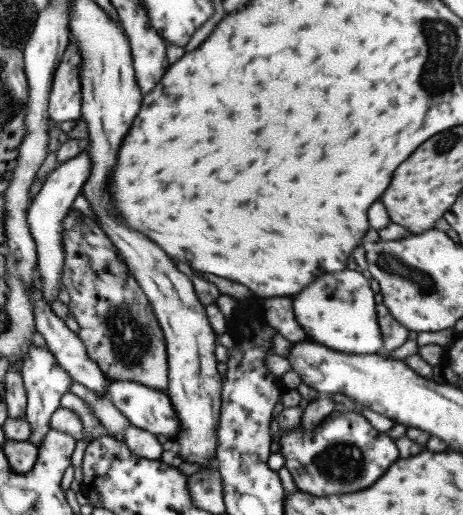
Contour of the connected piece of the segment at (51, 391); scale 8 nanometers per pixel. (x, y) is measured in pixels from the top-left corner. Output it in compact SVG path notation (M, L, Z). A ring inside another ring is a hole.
M30 344L30 348L28 348L28 352L26 352L18 372L20 373L21 382L26 394L24 416L30 428L32 428L27 440L38 447L40 442L42 442L42 438L44 438L44 434L51 429L48 425L50 415L59 407L58 401L70 389L73 381L66 374L66 371L58 366L58 363L46 346L38 347L34 344Z

